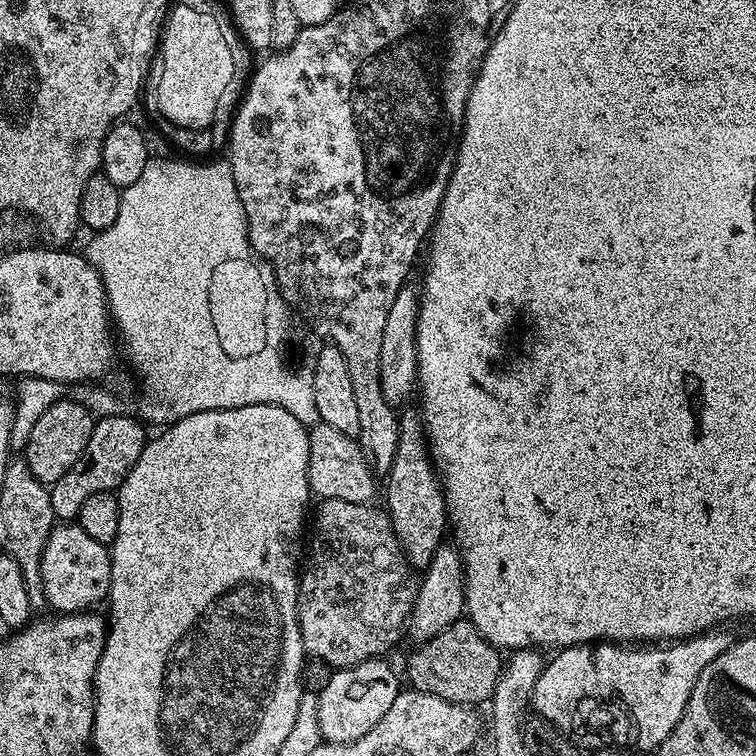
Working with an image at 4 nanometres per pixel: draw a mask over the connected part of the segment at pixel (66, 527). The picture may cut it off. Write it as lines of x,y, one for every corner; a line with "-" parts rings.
60,522
53,527
52,531
48,536
48,540
45,542
44,549
41,552
40,558
40,582
41,586
45,592
45,598
47,600
47,607
49,609
55,610
60,614
79,614
82,612
87,612
89,610
95,609
96,603
107,601
108,591
110,590
110,582
112,581
112,553
109,551
105,545
94,542
94,538
90,538
90,534
86,534
86,530
82,530
79,523
76,522

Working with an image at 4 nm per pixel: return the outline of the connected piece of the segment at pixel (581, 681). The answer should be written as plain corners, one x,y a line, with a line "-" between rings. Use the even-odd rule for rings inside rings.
728,630
702,632
700,635
690,636
686,640
664,642
659,646
629,646
615,642
597,642
595,644
575,644
569,648
561,648
553,655
556,656
553,660
549,659
545,663
538,682
534,682
534,690
530,701
531,707
533,709
536,707
535,715
539,719
547,720
549,724
553,724
561,736
566,737
571,744
575,744
581,749
587,750
587,748
590,748
590,750
597,750
615,746
631,750
633,753
635,751
648,752
648,754
655,753
660,743
670,734
670,730
674,730
674,726
678,726
678,718
682,718
682,710
686,710
686,702
690,698
690,694
694,690
694,682
698,682
702,670
706,670
706,666
710,666
710,662
714,662
714,658
721,656
734,642
734,636
724,631

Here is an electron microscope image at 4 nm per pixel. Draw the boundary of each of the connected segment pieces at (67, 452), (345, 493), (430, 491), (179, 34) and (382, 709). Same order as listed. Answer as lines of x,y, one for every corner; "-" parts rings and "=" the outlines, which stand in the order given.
61,398
51,404
50,409
42,414
41,418
30,430
30,438
22,449
22,456
36,479
45,486
51,486
58,478
62,478
70,466
81,457
86,448
90,434
93,432
95,419
88,411
87,405
=
319,422
308,428
308,491
320,500
342,498
342,502
372,504
377,477
362,458
362,450
353,437
339,433
334,426
=
415,411
400,416
398,454
394,454
394,462
388,471
386,483
388,483
386,511
400,548
411,568
428,569
434,554
446,540
446,529
449,527
448,503
444,501
444,489
428,454
423,423
=
180,4
176,9
174,8
175,7
167,13
166,19
162,24
164,37
160,40
160,77
156,80
156,108
164,115
163,119
167,121
167,123
176,124
180,128
211,128
218,119
218,113
216,113
216,111
231,98
232,92
237,91
236,93
239,93
242,88
242,80
240,84
240,67
243,66
244,60
236,53
238,33
235,27
230,23
229,17
225,15
225,13
223,16
212,4
=
383,659
368,660
353,668
341,668
331,673
332,677
318,692
317,718
321,737
329,744
349,744
374,730
374,726
394,706
394,698
402,690
402,684
384,665

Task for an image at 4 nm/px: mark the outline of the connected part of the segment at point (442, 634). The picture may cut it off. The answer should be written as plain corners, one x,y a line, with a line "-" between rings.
464,618
456,620
416,648
406,662
409,685
415,691
468,707
480,706
480,703
491,699
502,671
502,656
471,621

